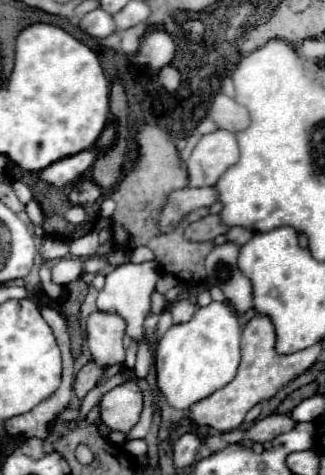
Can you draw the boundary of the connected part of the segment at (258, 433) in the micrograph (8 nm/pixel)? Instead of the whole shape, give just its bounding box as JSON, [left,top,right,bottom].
[240,415,296,447]

